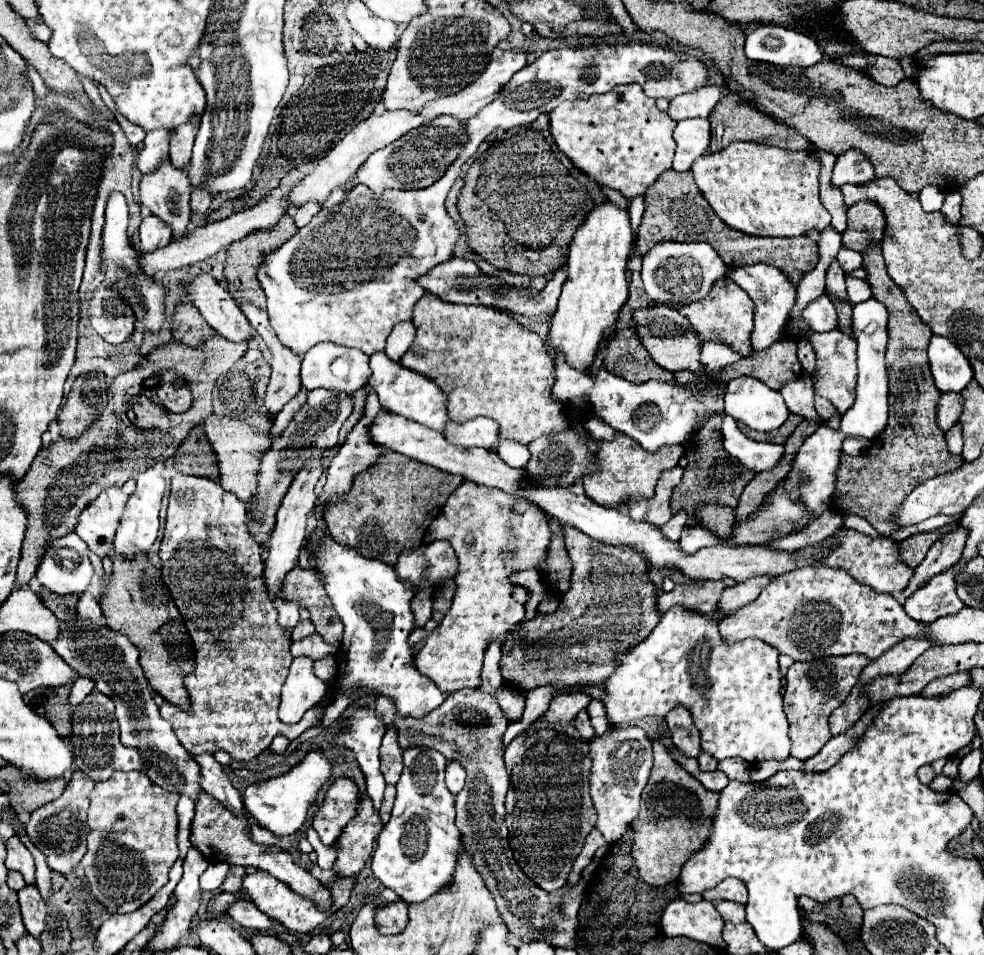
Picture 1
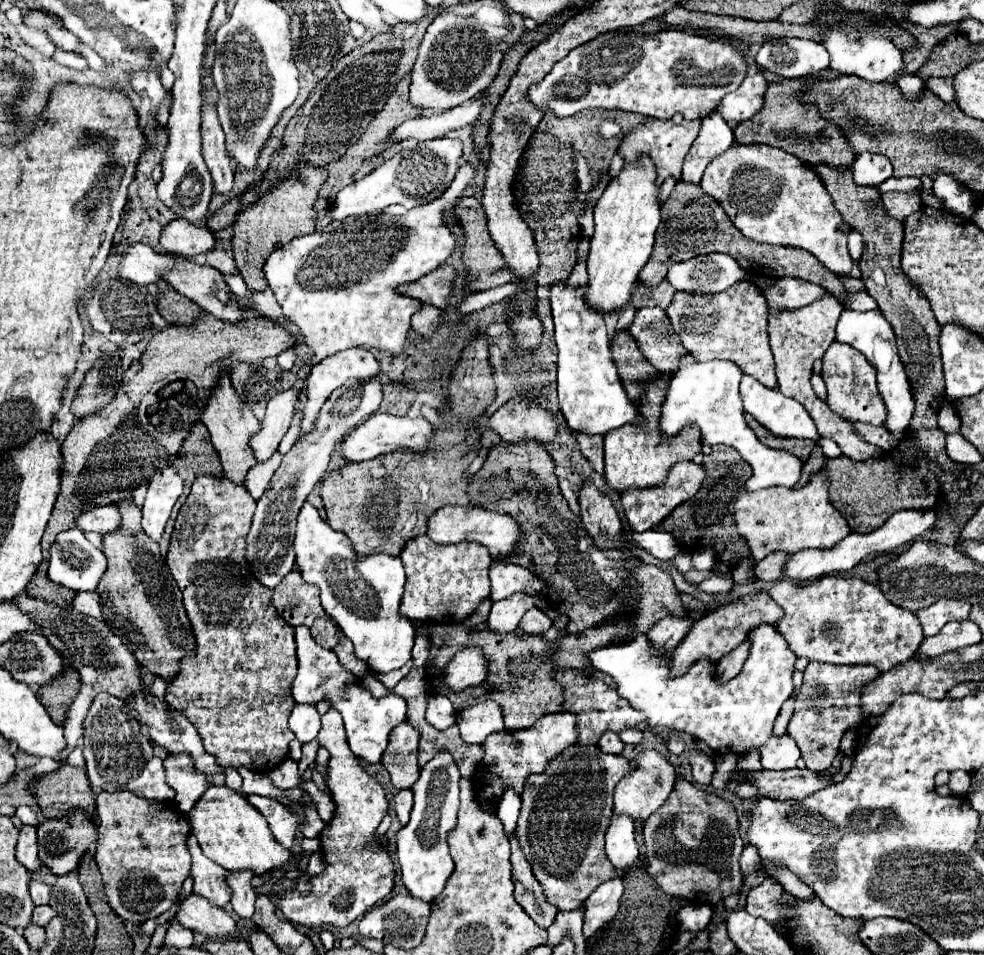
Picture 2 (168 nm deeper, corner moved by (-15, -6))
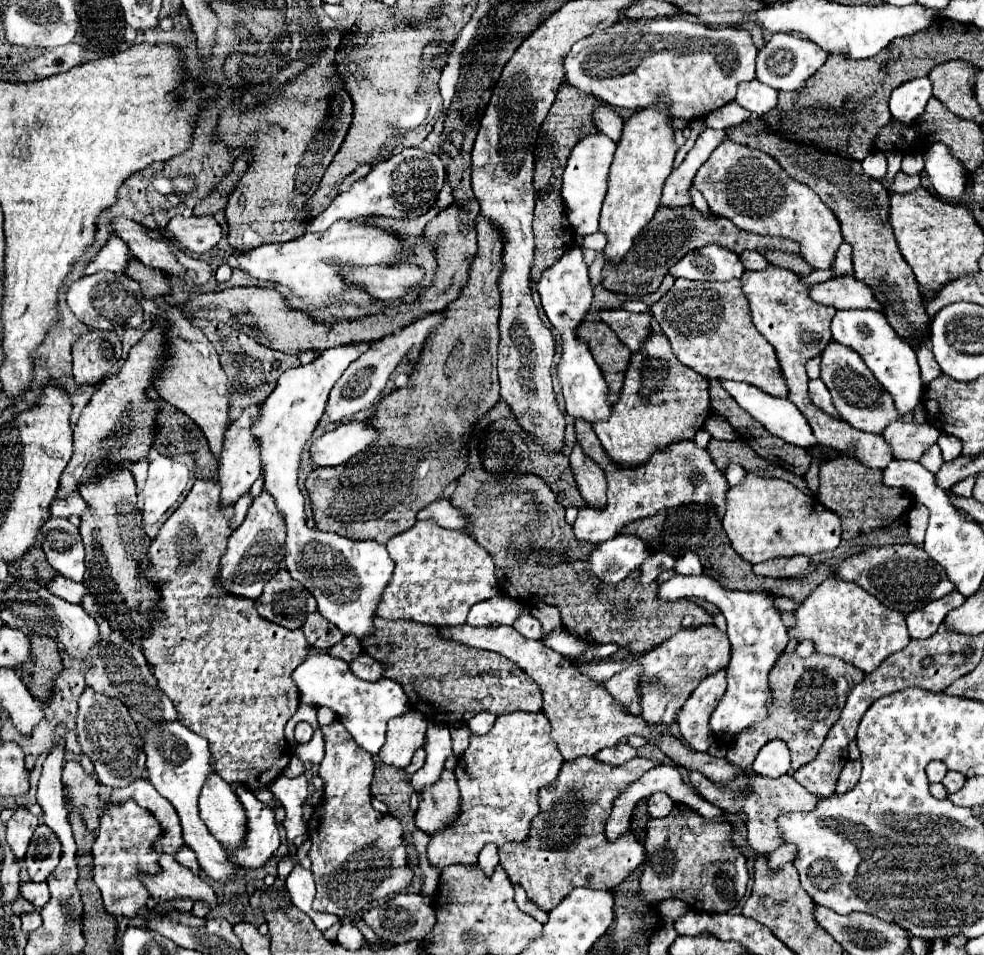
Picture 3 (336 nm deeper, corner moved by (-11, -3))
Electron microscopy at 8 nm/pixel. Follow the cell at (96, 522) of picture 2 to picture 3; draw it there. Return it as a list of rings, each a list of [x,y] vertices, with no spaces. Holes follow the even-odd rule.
[[[77,493],[61,499],[61,501],[53,501],[51,503],[51,515],[53,517],[69,517],[69,515],[77,515],[81,517],[87,511],[87,501],[83,501],[83,497],[79,497]]]

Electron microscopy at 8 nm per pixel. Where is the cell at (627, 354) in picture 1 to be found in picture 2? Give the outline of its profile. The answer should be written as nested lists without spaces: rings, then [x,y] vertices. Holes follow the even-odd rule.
[[[625,330],[617,332],[611,338],[611,356],[629,400],[637,400],[643,394],[645,382],[657,378],[657,370],[651,364],[647,364],[647,360],[643,360],[639,346],[633,342],[633,336]]]

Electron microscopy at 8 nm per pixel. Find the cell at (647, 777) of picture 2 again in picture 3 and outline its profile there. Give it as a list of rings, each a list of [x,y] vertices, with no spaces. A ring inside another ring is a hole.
[[[653,793],[647,799],[647,811],[651,817],[665,817],[673,809],[673,799],[667,793]]]

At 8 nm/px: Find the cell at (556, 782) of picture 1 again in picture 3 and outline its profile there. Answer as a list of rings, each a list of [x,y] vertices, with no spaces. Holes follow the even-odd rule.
[[[577,757],[575,761],[565,761],[555,785],[547,785],[539,789],[539,813],[531,821],[531,829],[527,841],[523,845],[507,843],[499,847],[499,859],[505,867],[509,879],[525,887],[527,897],[537,903],[543,911],[555,909],[575,887],[591,887],[591,889],[613,889],[629,873],[633,873],[645,861],[645,847],[637,843],[633,835],[623,835],[615,843],[605,839],[605,821],[611,813],[611,805],[621,789],[633,781],[637,781],[647,769],[655,767],[657,761],[635,757],[623,765],[609,765],[595,757]]]

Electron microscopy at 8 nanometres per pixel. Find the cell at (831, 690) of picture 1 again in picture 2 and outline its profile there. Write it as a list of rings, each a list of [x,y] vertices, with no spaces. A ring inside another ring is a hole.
[[[809,662],[803,672],[803,684],[795,694],[795,710],[787,726],[787,734],[797,742],[809,770],[827,770],[839,752],[839,742],[845,730],[861,724],[861,688],[877,674],[879,670],[875,666],[833,666],[823,662]]]

